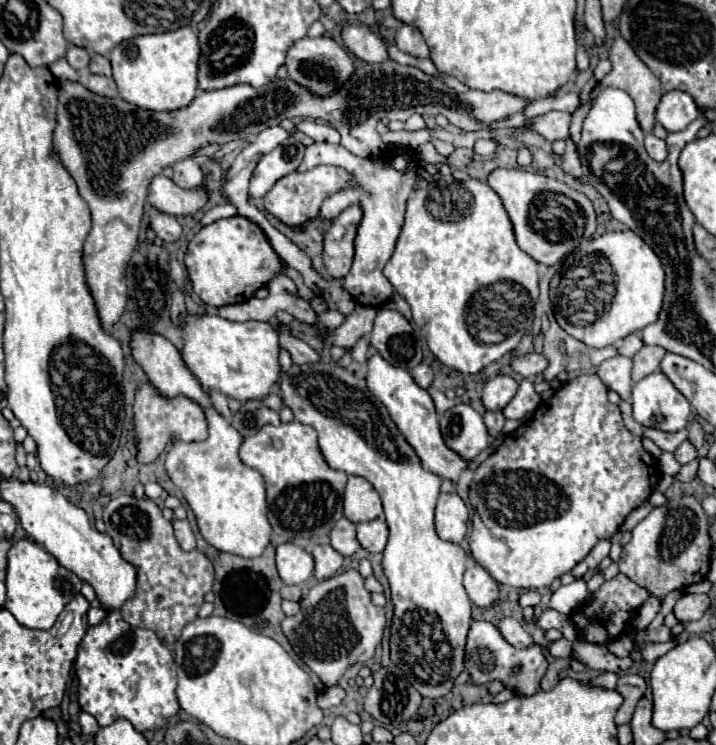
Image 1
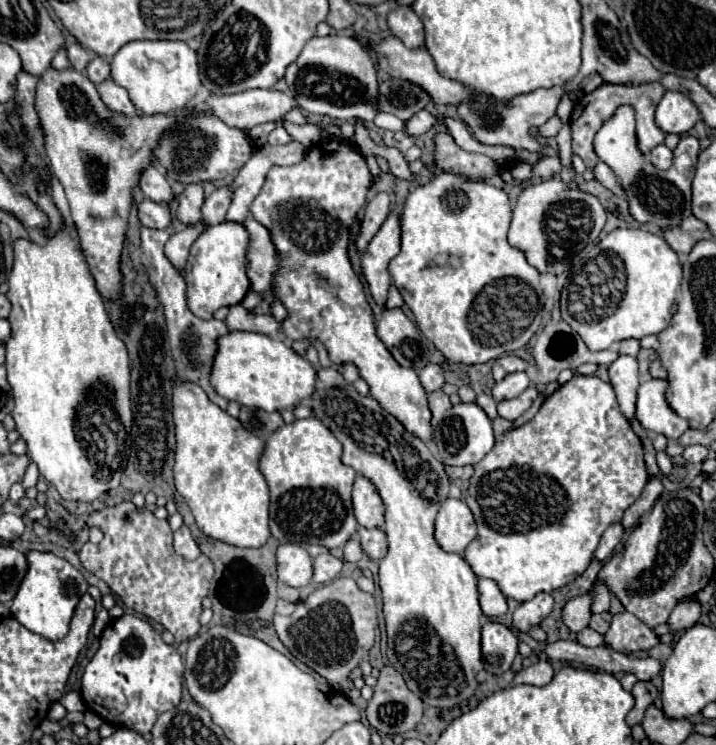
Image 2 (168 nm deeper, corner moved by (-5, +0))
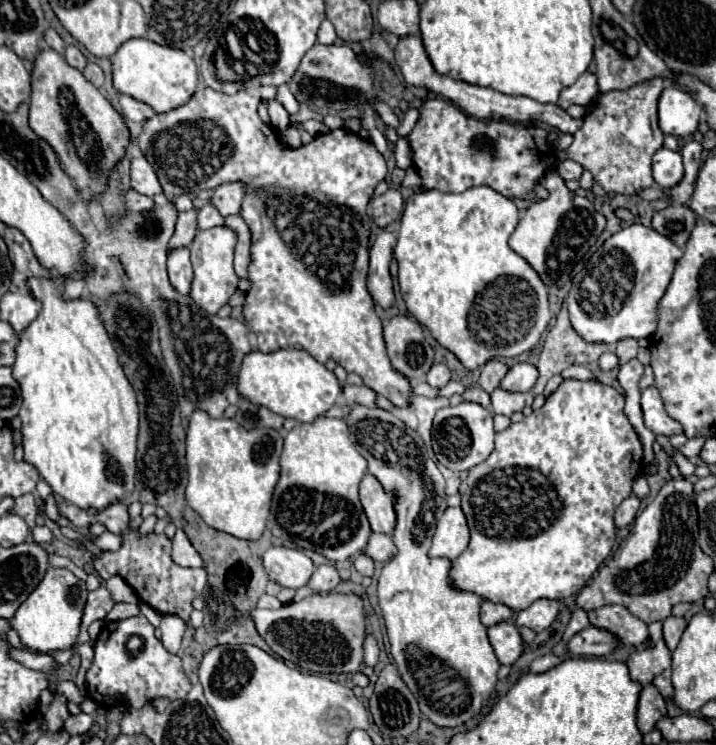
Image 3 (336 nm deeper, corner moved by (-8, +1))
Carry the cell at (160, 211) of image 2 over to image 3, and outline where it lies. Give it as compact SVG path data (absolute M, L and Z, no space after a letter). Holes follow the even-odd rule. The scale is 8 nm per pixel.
M130 188L124 192L124 204L132 212L142 212L142 210L150 210L150 206L154 206L154 200Z

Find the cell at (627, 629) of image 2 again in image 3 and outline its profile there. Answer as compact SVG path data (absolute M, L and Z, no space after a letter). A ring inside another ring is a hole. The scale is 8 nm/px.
M594 626L580 630L568 642L568 652L576 656L588 656L588 658L606 656L614 648L616 648L616 638L610 638L606 630L594 630Z

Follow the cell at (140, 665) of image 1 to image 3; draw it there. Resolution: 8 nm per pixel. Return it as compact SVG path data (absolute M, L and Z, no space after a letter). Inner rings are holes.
M144 616L106 622L96 644L94 662L86 674L88 696L104 708L148 706L158 698L180 700L190 692L190 682L176 654L170 654L154 636L152 624Z

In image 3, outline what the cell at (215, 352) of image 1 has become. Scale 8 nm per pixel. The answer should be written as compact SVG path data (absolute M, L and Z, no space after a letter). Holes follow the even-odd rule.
M276 350L270 354L250 352L242 362L238 390L244 398L258 406L266 406L274 414L294 418L298 422L314 422L324 416L342 394L342 384L322 362L314 360L306 350Z

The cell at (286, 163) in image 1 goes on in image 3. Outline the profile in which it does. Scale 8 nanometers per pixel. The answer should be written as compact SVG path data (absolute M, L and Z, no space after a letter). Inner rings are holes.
M234 182L234 184L222 184L214 190L212 194L212 206L226 218L230 214L238 214L240 204L242 204L242 194L244 194L242 182Z

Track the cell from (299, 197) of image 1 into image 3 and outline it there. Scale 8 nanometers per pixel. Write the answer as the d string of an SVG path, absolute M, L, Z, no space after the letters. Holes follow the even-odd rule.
M204 88L186 104L146 120L136 142L154 168L164 196L170 202L184 192L210 190L224 182L246 184L240 216L250 228L252 244L248 264L250 290L242 304L242 316L256 334L260 352L300 344L318 362L326 362L328 358L336 360L346 372L356 372L376 394L386 396L396 408L404 408L412 396L410 382L390 366L382 338L382 320L366 290L370 244L366 206L376 184L386 176L386 160L372 142L344 128L318 134L310 144L302 144L300 148L290 148L282 144L278 130L260 120L258 104L260 98L246 90L238 90L230 96Z

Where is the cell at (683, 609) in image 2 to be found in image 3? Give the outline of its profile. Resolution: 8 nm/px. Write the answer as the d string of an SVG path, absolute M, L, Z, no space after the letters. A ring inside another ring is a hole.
M668 616L664 620L664 640L666 640L666 646L668 646L670 652L676 648L676 644L678 644L684 630L686 630L686 620L684 618Z

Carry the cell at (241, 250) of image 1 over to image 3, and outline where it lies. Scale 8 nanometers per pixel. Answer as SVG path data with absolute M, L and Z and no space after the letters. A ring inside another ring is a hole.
M218 226L198 232L194 242L190 244L192 266L194 266L194 282L192 282L190 298L210 314L216 314L238 288L238 276L234 274L232 268L234 242L236 242L236 234L226 226Z

